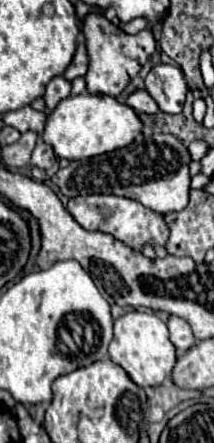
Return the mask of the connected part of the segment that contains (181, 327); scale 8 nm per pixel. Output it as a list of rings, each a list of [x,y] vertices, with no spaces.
[[[171,316],[167,326],[169,326],[169,332],[171,332],[171,342],[175,344],[175,348],[179,352],[185,352],[195,344],[195,336],[191,332],[191,326],[183,318]]]

